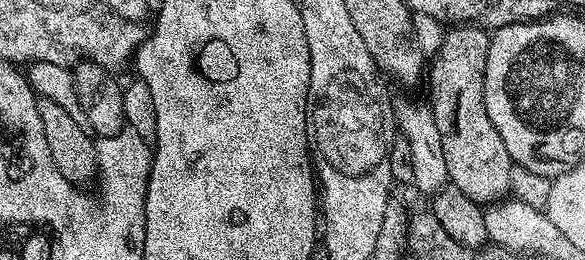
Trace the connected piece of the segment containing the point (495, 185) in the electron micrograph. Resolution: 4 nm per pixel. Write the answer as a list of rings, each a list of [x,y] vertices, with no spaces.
[[[479,27],[449,28],[442,39],[442,47],[438,47],[436,56],[431,58],[426,69],[426,85],[428,81],[428,93],[432,96],[430,108],[434,123],[438,123],[438,135],[442,139],[442,155],[446,155],[446,171],[451,188],[462,191],[462,195],[477,203],[496,203],[508,193],[510,167],[513,164],[502,137],[498,135],[494,123],[490,123],[490,115],[486,115],[484,67],[489,40],[489,34]]]

